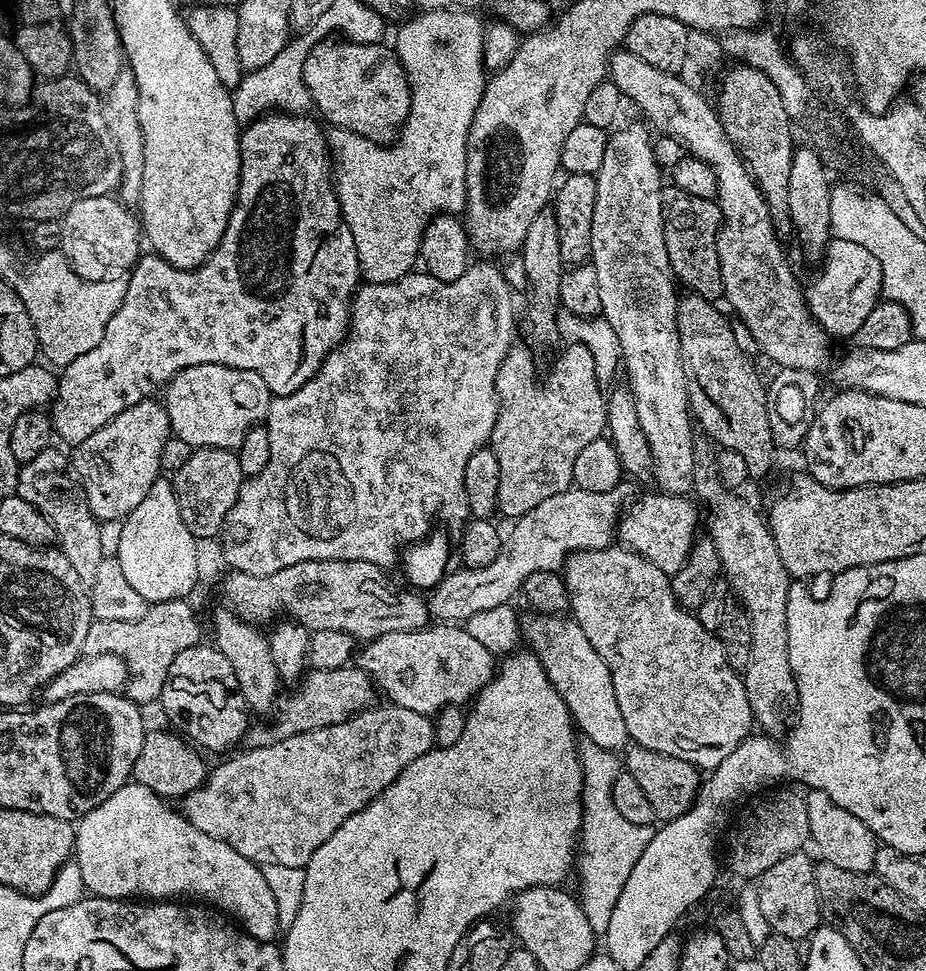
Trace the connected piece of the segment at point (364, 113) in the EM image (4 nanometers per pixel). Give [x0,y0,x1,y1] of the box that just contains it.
[304,38,412,146]

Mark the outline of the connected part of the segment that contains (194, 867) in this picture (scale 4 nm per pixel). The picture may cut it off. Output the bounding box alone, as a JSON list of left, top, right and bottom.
[74,782,281,942]

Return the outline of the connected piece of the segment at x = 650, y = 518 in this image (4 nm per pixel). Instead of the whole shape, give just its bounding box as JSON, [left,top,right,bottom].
[618,495,702,578]

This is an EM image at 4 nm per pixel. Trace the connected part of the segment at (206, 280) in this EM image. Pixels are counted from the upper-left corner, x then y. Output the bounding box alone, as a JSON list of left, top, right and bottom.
[50,112,362,446]

